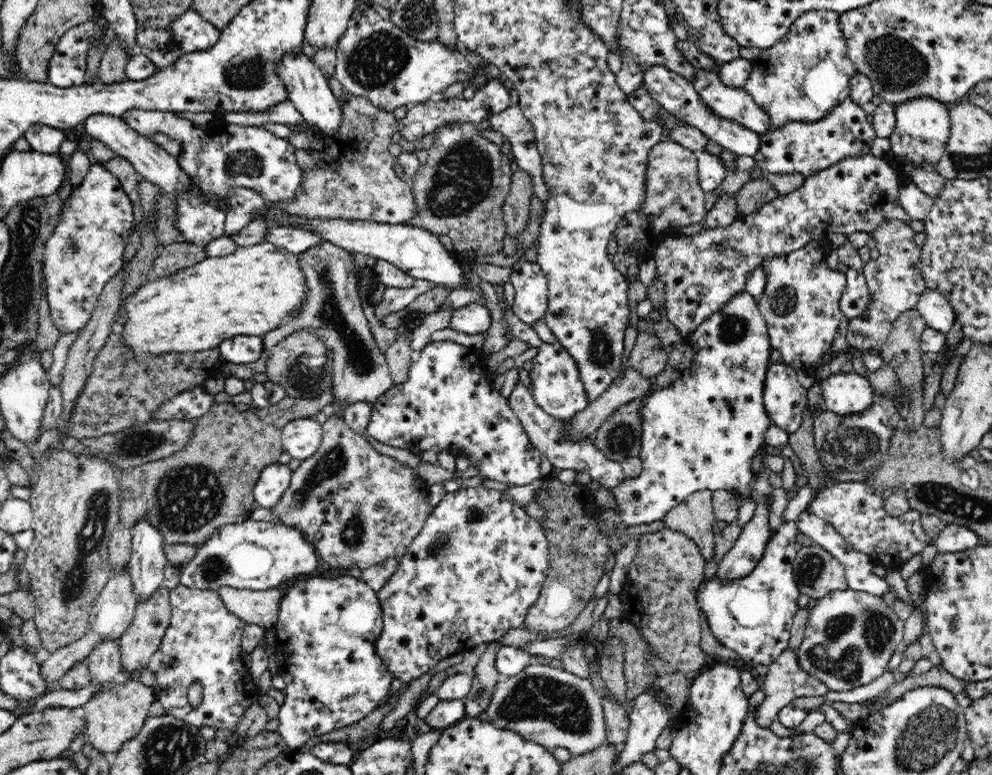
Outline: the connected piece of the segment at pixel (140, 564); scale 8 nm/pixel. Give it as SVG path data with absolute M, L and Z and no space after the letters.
M138 518L132 526L131 560L128 562L132 573L132 585L138 601L149 598L156 590L164 587L164 568L169 565L164 553L162 533L145 519Z

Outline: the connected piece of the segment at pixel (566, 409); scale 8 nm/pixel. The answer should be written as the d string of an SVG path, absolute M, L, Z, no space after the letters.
M511 308L505 309L503 317L509 324L509 330L511 330L514 338L526 342L528 348L538 348L538 353L531 359L532 368L528 371L530 382L528 390L532 393L536 405L553 416L554 420L568 421L575 414L584 410L589 405L588 399L586 399L586 391L578 374L576 361L572 359L572 356L560 343L550 344L542 341L530 325L522 322Z

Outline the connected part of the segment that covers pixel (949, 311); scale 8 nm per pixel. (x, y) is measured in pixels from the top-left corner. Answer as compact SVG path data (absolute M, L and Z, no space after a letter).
M928 290L917 302L916 310L928 328L946 334L957 318L950 301L938 291Z

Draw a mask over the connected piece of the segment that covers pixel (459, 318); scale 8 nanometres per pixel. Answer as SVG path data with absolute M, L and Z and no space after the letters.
M474 302L457 308L449 326L456 332L482 334L489 329L490 322L490 310L483 302Z

